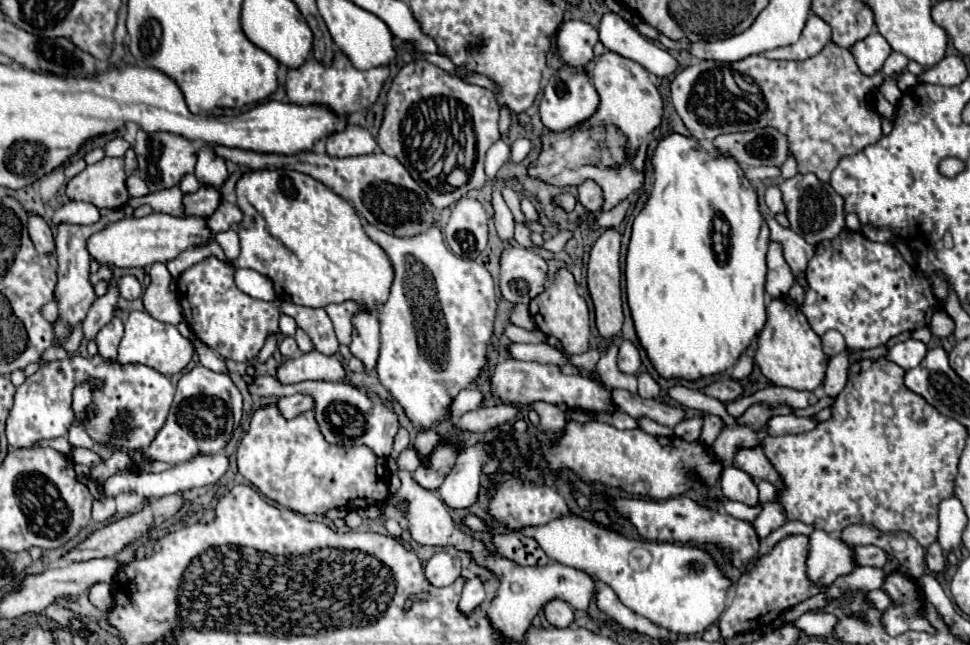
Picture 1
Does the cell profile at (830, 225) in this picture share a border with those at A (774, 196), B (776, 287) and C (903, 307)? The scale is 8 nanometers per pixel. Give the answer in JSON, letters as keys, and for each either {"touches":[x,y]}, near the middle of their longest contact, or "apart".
{"A":{"touches":[781,197]},"B":"apart","C":{"touches":[830,238]}}

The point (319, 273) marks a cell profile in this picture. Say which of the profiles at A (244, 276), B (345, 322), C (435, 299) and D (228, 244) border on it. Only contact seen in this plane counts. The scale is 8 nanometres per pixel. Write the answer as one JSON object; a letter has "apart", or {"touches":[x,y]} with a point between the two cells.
{"A":{"touches":[264,275]},"B":{"touches":[345,301]},"C":{"touches":[388,259]},"D":{"touches":[239,246]}}

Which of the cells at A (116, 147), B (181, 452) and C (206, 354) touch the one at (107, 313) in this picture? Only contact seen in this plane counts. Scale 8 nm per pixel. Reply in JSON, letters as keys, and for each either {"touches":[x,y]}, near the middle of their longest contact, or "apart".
{"A":"apart","B":"apart","C":"apart"}

